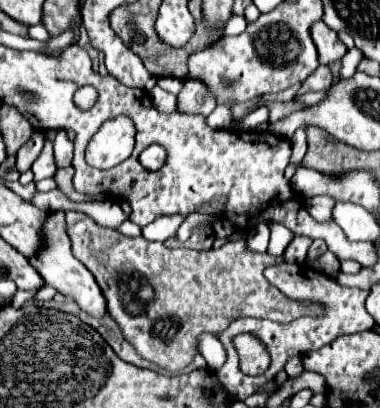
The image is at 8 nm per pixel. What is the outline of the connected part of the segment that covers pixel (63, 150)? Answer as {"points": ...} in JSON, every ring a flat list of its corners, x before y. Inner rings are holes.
{"points":[[45,131,45,135,53,137,57,169,69,167,71,165,71,157,73,157,73,143,65,137,65,131]]}

